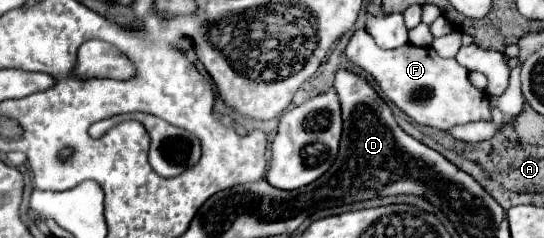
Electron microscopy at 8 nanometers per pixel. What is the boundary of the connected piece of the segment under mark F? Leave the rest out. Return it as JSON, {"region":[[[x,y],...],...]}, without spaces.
{"region":[[[357,29],[347,45],[347,57],[373,75],[383,95],[421,125],[447,131],[455,125],[491,121],[487,93],[471,85],[469,71],[465,67],[461,67],[455,59],[439,57],[433,47],[417,47],[407,43],[403,47],[385,51],[365,29]]]}

